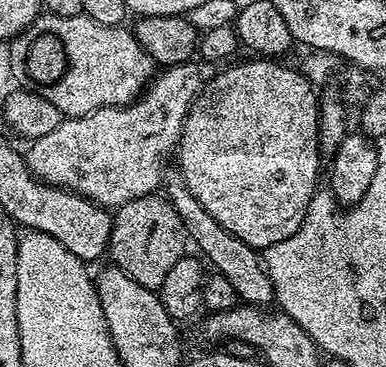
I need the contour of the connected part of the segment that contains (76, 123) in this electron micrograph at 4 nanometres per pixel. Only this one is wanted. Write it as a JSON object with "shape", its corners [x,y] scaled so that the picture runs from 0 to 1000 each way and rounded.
{"shape":[[[490,169],[433,177],[342,281],[316,294],[256,294],[220,316],[166,322],[130,365],[80,384],[67,411],[73,460],[98,488],[174,512],[282,572],[298,572],[347,540],[396,531],[417,510],[425,471],[438,455],[435,433],[443,425],[448,433],[459,411],[482,311],[552,204],[554,185],[544,174]]]}

